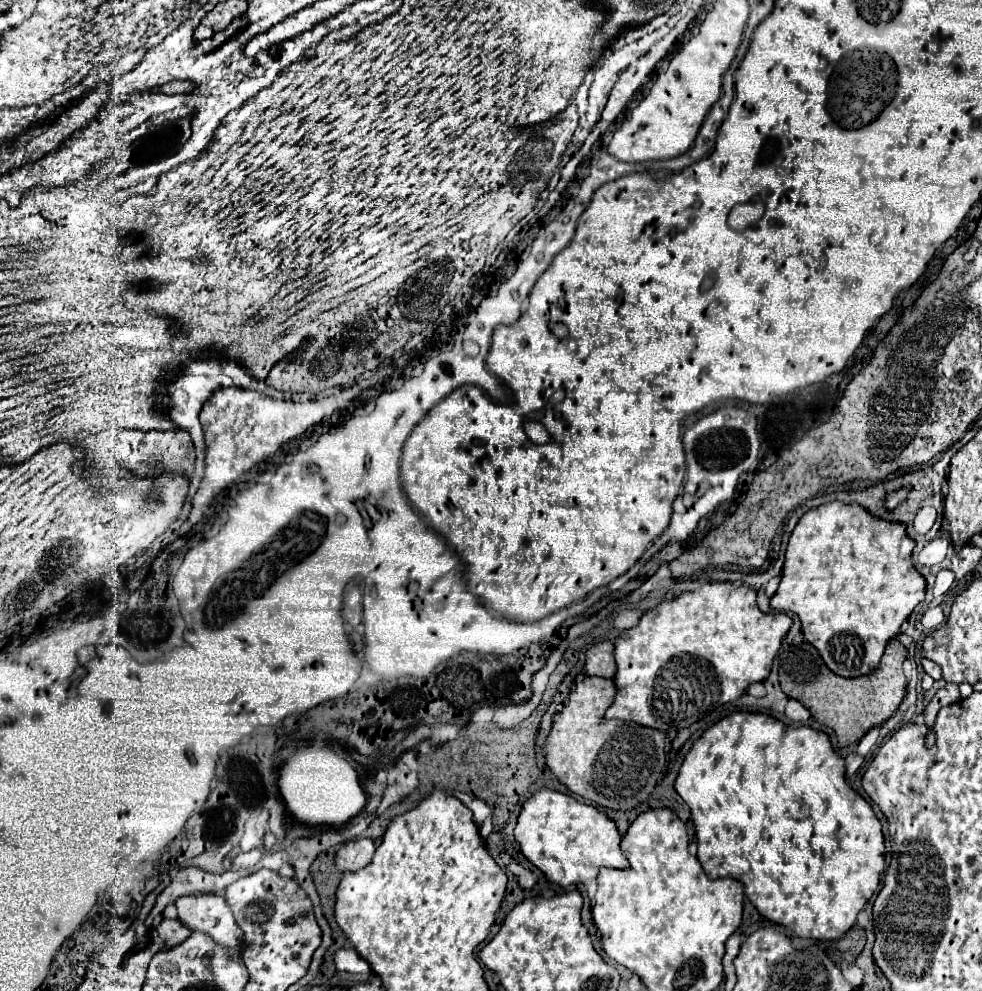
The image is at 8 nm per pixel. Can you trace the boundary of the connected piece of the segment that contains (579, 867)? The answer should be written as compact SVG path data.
M542 788L524 802L514 836L520 844L520 852L538 866L550 882L560 886L592 880L602 866L628 868L628 860L620 850L622 834L618 832L616 822L598 808L580 804L558 790Z

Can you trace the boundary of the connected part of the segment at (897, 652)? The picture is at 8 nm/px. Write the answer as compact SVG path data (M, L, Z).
M892 638L880 666L872 674L860 678L840 678L838 674L828 672L814 646L808 642L798 646L792 644L780 652L780 686L788 698L802 702L820 724L830 726L836 732L840 746L850 746L858 742L872 726L880 726L898 710L906 694L906 676L902 670L904 660L906 648Z

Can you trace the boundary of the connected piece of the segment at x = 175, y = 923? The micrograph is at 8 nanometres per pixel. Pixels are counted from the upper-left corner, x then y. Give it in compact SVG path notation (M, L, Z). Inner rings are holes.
M162 920L156 926L156 930L158 930L158 936L162 938L164 948L178 946L180 942L184 942L192 934L180 920Z

